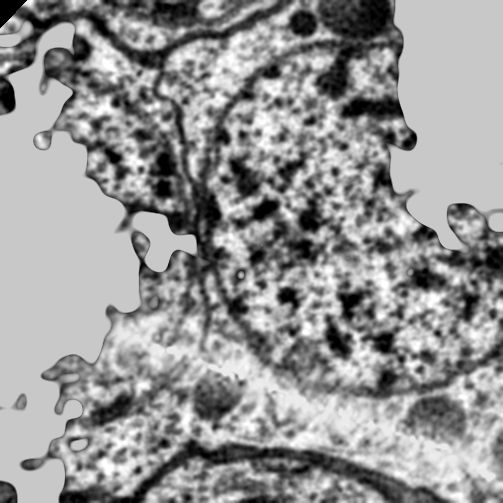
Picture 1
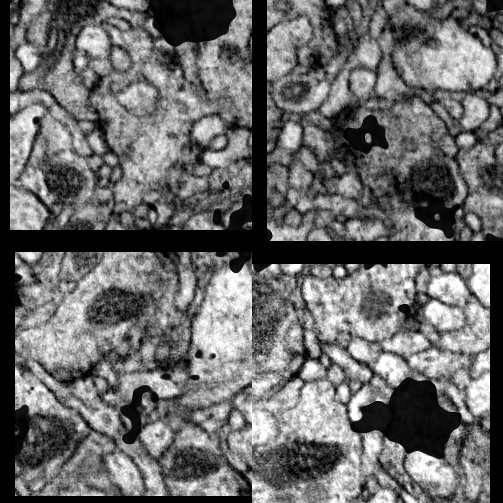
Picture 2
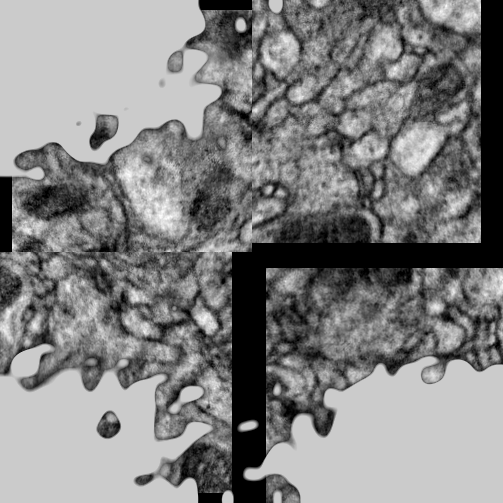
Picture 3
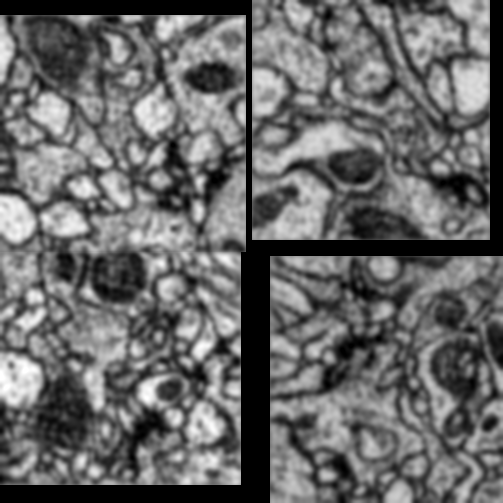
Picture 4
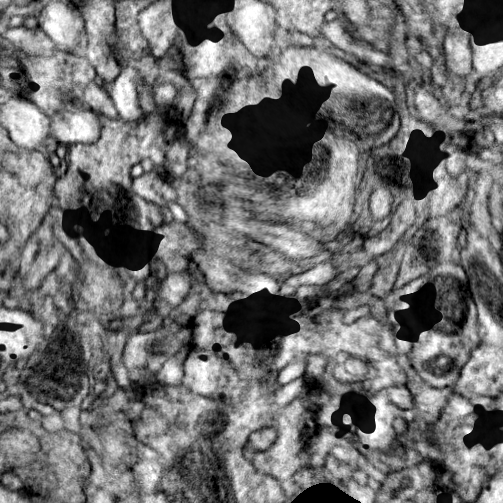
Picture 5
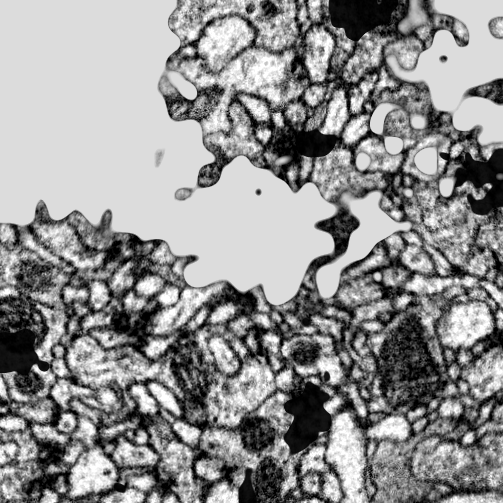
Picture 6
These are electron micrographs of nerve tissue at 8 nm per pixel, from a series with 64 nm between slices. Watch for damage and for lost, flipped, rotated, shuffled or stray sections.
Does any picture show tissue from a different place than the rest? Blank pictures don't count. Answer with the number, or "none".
1

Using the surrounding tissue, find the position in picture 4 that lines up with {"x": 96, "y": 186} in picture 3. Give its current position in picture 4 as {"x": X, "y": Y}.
{"x": 354, "y": 210}

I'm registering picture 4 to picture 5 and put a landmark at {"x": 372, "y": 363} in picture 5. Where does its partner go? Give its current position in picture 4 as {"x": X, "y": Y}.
{"x": 396, "y": 436}

